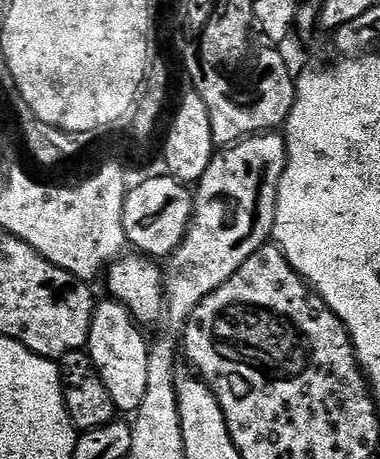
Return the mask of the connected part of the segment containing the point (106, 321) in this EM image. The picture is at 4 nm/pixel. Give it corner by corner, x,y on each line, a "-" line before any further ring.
105,298
95,305
86,351
102,378
102,386
110,390
110,398
121,413
136,413
142,406
142,398
146,398
146,362
150,344
144,341
140,331
141,325
124,304

